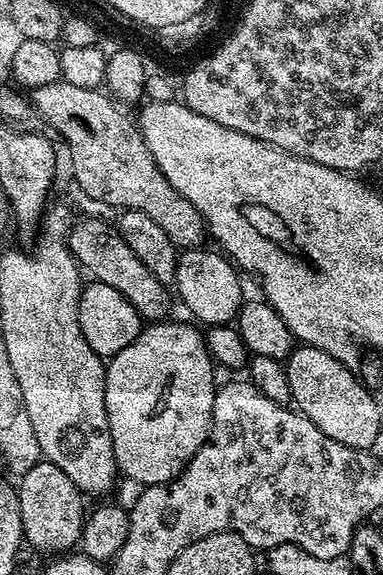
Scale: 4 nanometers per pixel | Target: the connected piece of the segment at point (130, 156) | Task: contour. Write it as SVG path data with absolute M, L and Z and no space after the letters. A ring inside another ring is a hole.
M64 80L43 84L38 90L32 91L31 101L41 121L50 126L65 141L69 149L69 162L73 165L73 178L77 186L93 202L102 202L105 206L117 206L118 211L134 210L143 212L143 216L151 216L163 232L167 232L167 240L171 240L178 248L197 248L206 241L207 231L203 216L175 188L171 188L171 180L163 176L163 172L155 164L147 144L143 140L138 123L133 122L120 110L122 107L108 93L100 89L78 88L75 84L67 84Z

